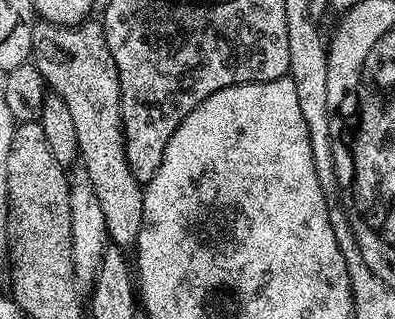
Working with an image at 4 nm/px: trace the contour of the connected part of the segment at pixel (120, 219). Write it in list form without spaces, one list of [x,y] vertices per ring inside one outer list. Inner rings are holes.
[[[86,18],[80,24],[73,26],[45,26],[45,29],[38,31],[33,37],[33,54],[31,63],[43,74],[46,85],[51,89],[52,95],[63,98],[67,105],[67,110],[71,113],[71,118],[75,121],[75,134],[77,135],[77,150],[79,153],[80,165],[84,168],[91,178],[91,186],[95,186],[95,195],[99,197],[99,206],[103,206],[103,222],[107,222],[107,234],[111,241],[112,247],[122,250],[136,249],[139,230],[143,226],[143,198],[145,189],[142,181],[135,178],[131,166],[127,166],[127,154],[125,153],[125,132],[121,128],[121,87],[119,86],[119,74],[115,66],[115,58],[111,58],[111,50],[105,41],[105,30],[100,19]]]

